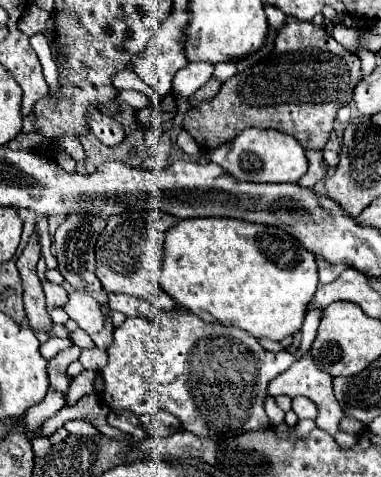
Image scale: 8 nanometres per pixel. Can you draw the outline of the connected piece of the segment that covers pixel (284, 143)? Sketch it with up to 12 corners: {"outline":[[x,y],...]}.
{"outline":[[244,129],[204,157],[232,177],[298,183],[302,145],[276,129]]}

